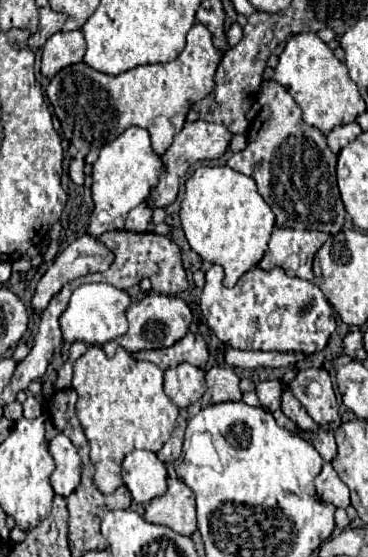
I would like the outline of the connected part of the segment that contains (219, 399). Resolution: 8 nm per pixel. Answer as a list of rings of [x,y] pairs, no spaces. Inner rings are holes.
[[[211,367],[205,375],[205,379],[207,379],[207,391],[201,397],[201,401],[205,405],[223,403],[223,401],[239,401],[241,399],[239,377],[235,375],[233,369]]]

